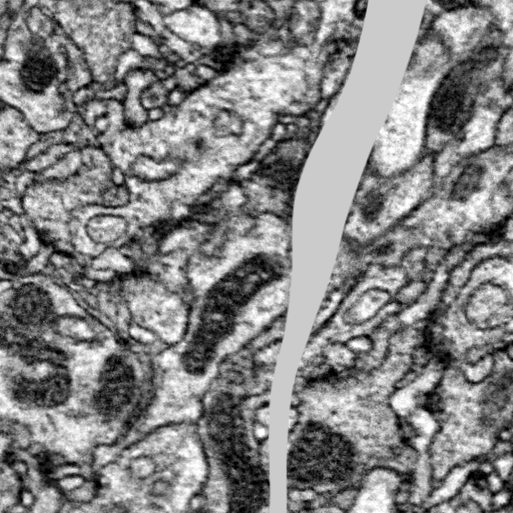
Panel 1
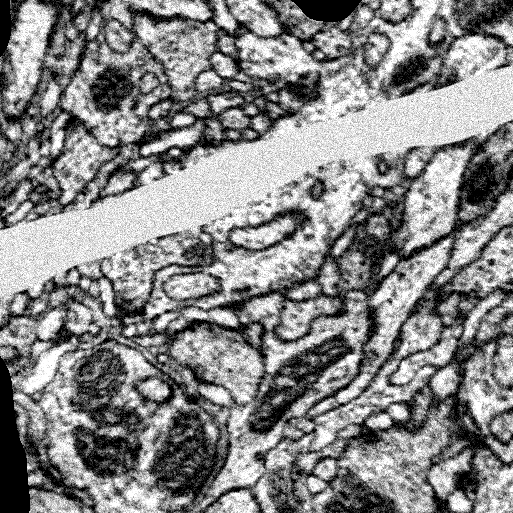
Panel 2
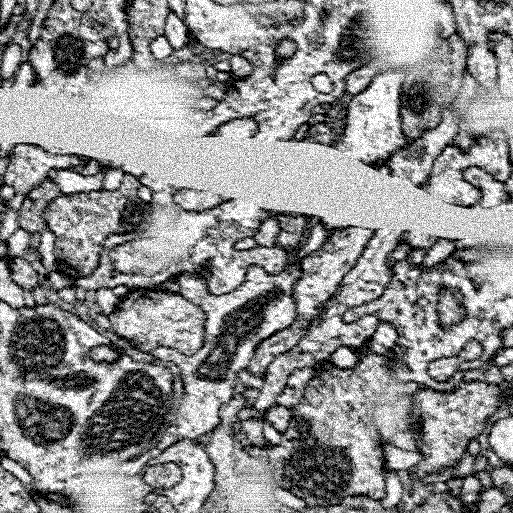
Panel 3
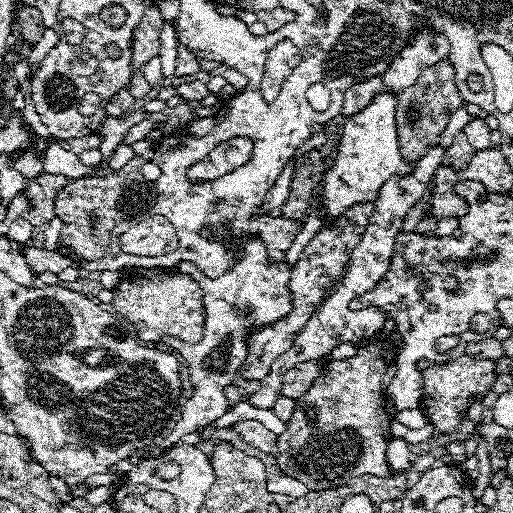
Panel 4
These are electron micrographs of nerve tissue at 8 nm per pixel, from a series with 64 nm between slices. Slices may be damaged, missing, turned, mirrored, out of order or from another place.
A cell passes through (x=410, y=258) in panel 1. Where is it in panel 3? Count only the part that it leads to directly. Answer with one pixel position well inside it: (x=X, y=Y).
(x=402, y=252)

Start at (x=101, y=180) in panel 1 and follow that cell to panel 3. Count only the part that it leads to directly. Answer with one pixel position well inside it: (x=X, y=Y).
(x=81, y=222)

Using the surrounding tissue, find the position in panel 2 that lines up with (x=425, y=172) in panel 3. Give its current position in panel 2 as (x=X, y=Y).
(x=478, y=255)

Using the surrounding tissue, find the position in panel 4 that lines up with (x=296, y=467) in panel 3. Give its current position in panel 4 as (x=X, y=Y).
(x=299, y=456)

